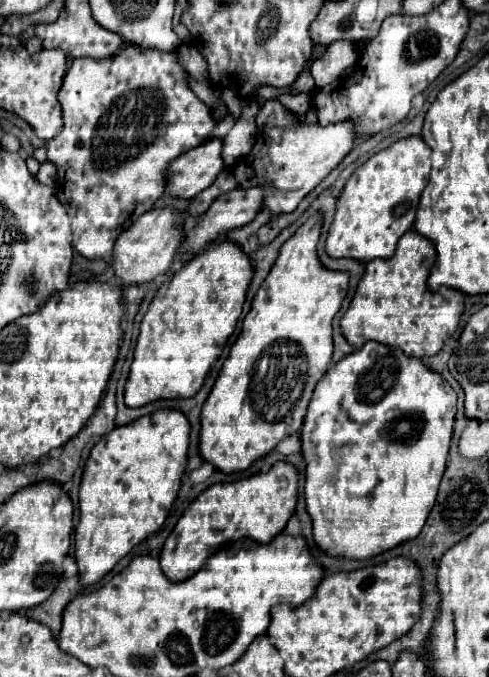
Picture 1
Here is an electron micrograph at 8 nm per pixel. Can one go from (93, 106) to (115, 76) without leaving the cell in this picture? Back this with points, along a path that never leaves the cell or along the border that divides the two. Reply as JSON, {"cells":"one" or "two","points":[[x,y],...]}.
{"cells":"one","points":[[91,97]]}

